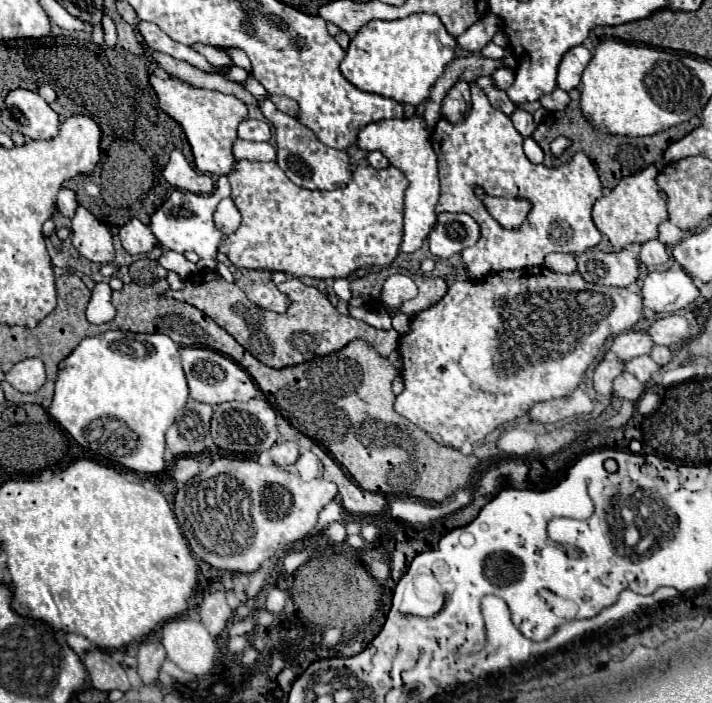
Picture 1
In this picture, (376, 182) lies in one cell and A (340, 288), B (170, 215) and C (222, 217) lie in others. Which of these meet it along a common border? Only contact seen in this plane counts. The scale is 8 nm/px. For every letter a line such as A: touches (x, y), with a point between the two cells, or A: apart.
A: touches (339, 277)
B: touches (230, 186)
C: touches (239, 213)

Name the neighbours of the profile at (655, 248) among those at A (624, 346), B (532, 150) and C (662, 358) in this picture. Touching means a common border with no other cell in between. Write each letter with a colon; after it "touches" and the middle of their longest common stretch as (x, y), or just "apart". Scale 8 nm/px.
A: apart
B: apart
C: apart

